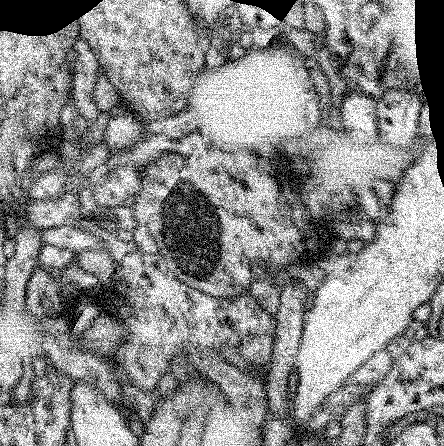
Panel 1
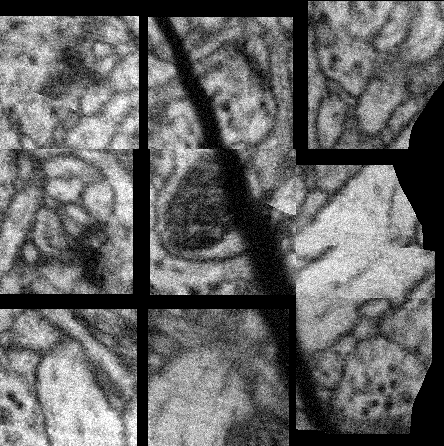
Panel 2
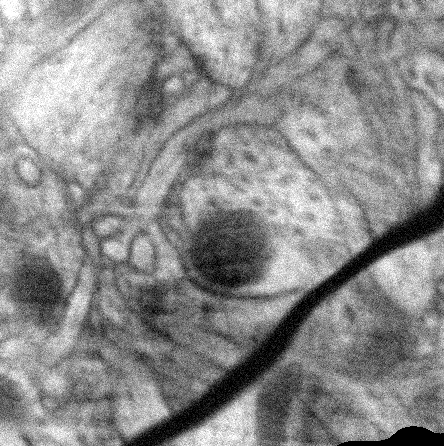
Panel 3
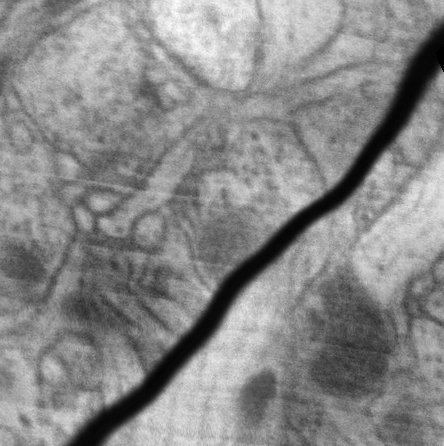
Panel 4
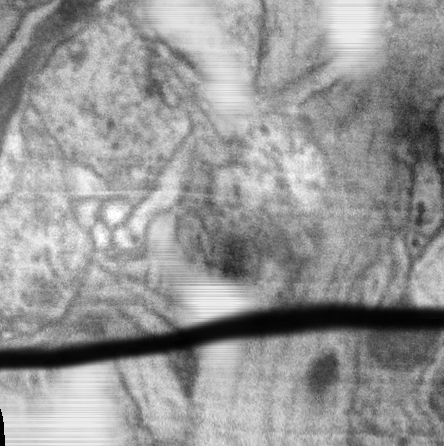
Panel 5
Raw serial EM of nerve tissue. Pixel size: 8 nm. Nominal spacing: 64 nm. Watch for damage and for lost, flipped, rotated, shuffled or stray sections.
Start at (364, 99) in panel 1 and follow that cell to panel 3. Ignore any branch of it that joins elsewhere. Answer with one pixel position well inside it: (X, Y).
(428, 164)

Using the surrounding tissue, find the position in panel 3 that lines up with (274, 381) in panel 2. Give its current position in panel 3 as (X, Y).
(308, 352)

